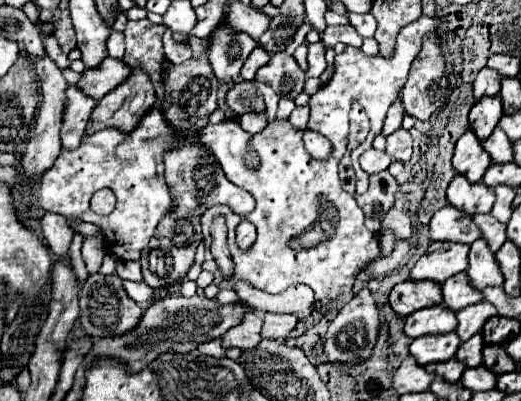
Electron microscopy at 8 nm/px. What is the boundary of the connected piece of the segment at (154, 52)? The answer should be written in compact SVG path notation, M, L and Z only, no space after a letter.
M129 20L125 26L125 56L123 62L137 66L141 64L143 70L151 76L151 82L157 92L157 100L163 100L163 82L161 82L161 72L163 72L163 44L161 36L165 34L165 26L153 24L151 20Z

